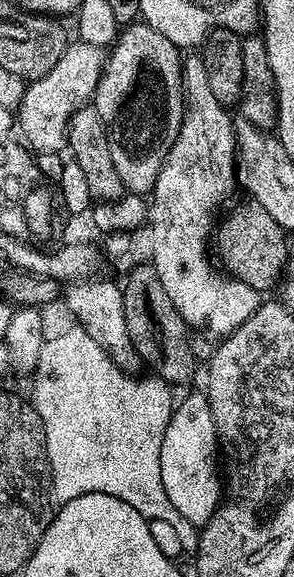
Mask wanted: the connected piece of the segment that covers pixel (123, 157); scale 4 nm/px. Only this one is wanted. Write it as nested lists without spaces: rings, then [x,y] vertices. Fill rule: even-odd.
[[[144,20],[126,25],[107,54],[105,73],[91,99],[103,116],[111,160],[126,191],[148,195],[165,163],[165,157],[179,136],[185,115],[181,91],[182,51],[163,32],[155,32]]]

